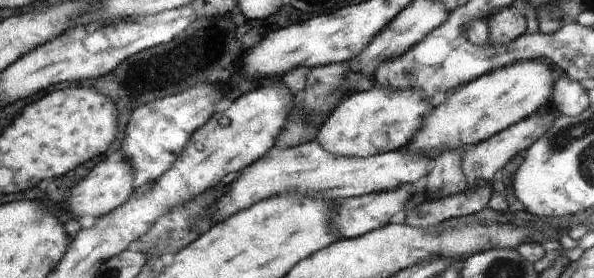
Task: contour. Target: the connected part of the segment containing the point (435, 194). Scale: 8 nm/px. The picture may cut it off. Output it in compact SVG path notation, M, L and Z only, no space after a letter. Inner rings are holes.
M465 147L447 151L431 160L431 167L425 176L426 192L433 201L442 199L468 188L466 176L460 167Z

